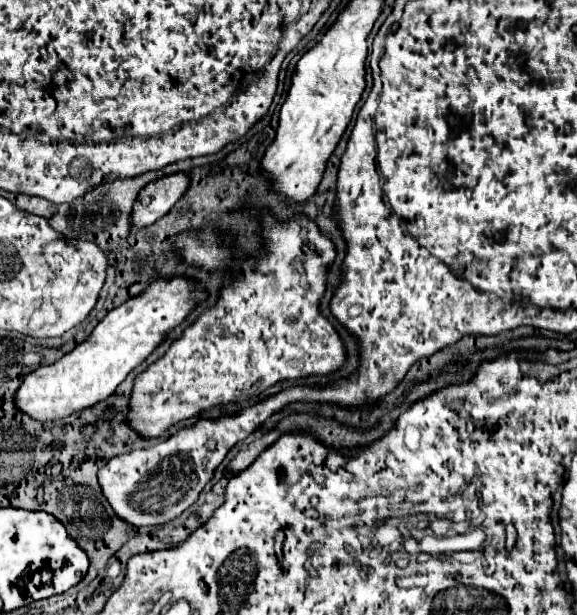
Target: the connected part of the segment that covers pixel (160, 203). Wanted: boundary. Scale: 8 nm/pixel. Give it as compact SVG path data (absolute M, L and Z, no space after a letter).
M176 172L160 180L150 182L140 194L132 210L132 226L150 226L188 192L190 176L186 172Z

